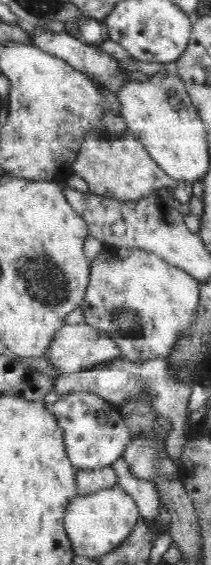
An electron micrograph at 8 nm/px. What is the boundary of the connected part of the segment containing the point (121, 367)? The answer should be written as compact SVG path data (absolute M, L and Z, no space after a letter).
M118 358L95 369L89 369L89 371L79 371L75 375L63 375L63 377L57 376L57 387L55 387L55 391L60 395L89 392L98 395L114 406L141 390L151 390L151 394L155 394L155 408L160 417L168 423L165 441L167 455L172 460L181 458L185 445L189 443L189 437L195 433L193 419L189 419L186 414L191 389L188 389L186 385L178 385L172 379L165 359L158 358L142 363L131 363L124 358Z

